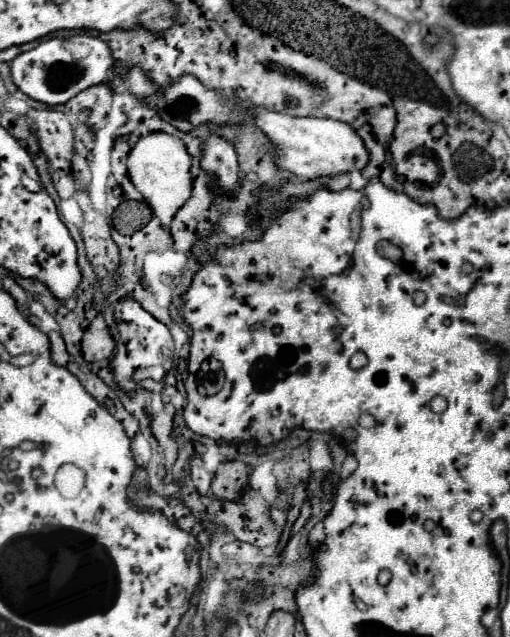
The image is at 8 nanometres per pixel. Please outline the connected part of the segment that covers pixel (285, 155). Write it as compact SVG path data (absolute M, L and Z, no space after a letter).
M254 109L258 119L256 125L266 133L266 137L276 145L278 165L302 181L312 181L318 177L336 177L342 173L362 171L368 161L370 153L350 123L330 119L330 117L290 117L284 113L268 111L268 109Z

